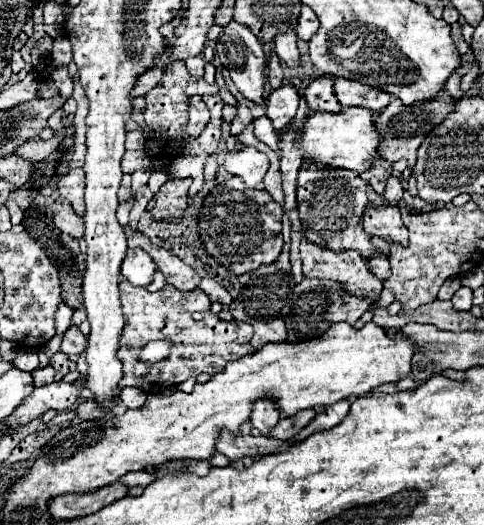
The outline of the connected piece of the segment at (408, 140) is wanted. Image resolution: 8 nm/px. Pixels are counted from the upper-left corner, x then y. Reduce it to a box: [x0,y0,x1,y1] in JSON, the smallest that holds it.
[374,89,458,169]

